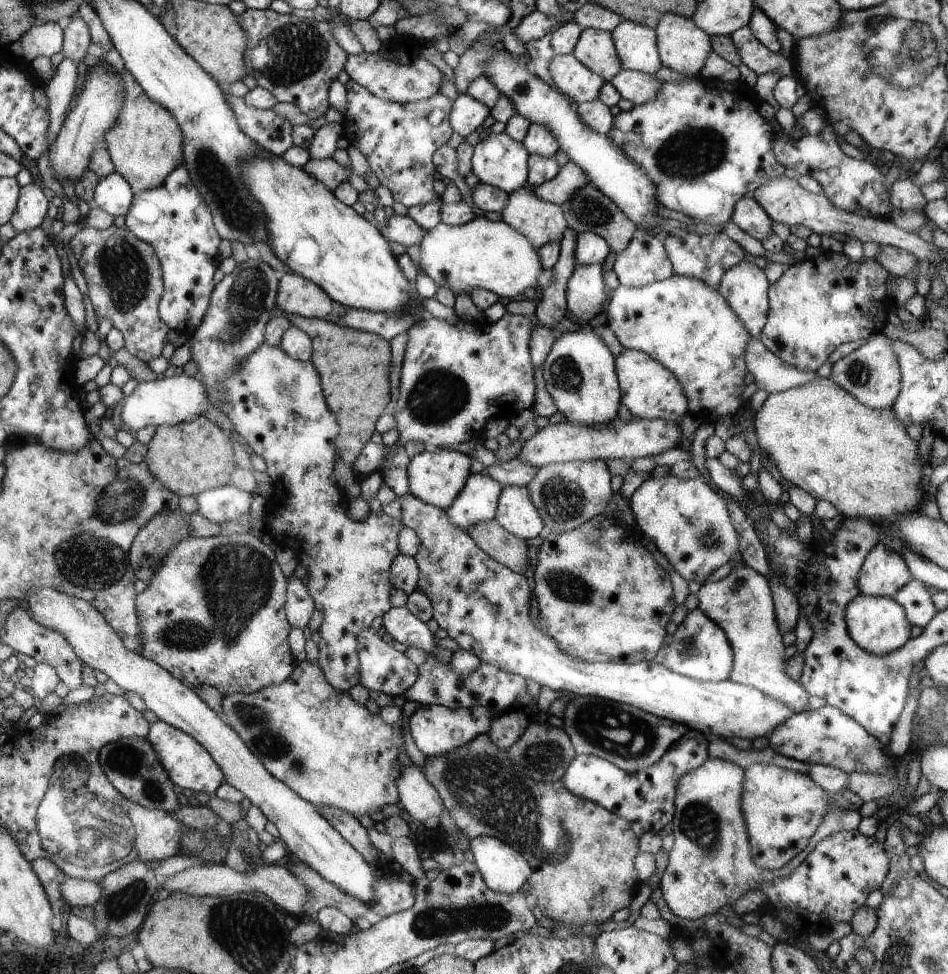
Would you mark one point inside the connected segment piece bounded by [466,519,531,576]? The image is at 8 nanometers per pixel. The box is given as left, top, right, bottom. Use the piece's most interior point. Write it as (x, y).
(500, 544)

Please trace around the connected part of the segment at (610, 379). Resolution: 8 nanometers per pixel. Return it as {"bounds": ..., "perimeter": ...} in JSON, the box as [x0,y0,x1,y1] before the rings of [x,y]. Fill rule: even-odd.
{"bounds":[543,324,621,426],"perimeter":[[[589,324],[579,325],[576,330],[566,332],[556,331],[556,340],[550,348],[548,358],[544,360],[543,378],[546,382],[546,390],[554,400],[558,412],[566,418],[570,424],[584,424],[584,426],[596,426],[596,424],[610,424],[614,418],[618,418],[621,406],[621,394],[619,381],[617,380],[614,356],[606,344],[598,338],[596,330]]]}

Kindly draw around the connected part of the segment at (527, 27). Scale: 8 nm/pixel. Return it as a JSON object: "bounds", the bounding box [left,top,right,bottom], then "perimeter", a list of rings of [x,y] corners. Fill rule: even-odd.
{"bounds":[514,9,574,43],"perimeter":[[[561,9],[558,14],[552,16],[552,14],[542,14],[534,10],[529,16],[526,16],[516,28],[514,28],[514,34],[520,38],[523,43],[530,42],[530,40],[538,40],[546,36],[552,28],[555,26],[562,26],[566,22],[572,22],[574,20],[574,13],[567,12]]]}

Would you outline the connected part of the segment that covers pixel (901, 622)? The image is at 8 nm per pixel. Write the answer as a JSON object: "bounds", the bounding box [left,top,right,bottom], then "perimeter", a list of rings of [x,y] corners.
{"bounds":[844,593,912,656],"perimeter":[[[859,593],[854,600],[846,604],[844,615],[848,635],[858,648],[874,656],[886,656],[890,652],[896,652],[898,648],[904,648],[912,638],[912,626],[906,619],[904,608],[896,600]]]}

